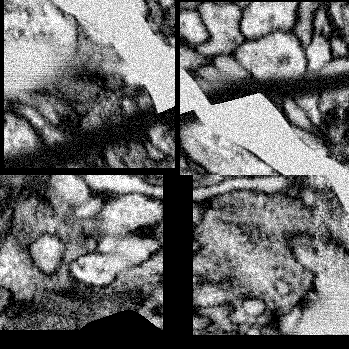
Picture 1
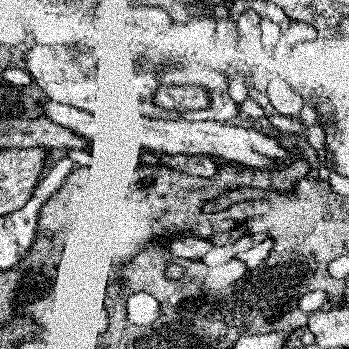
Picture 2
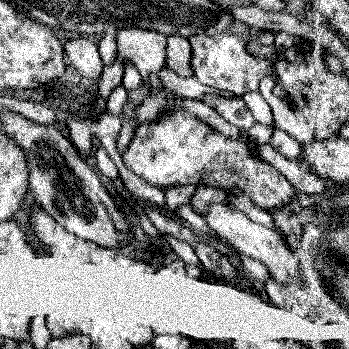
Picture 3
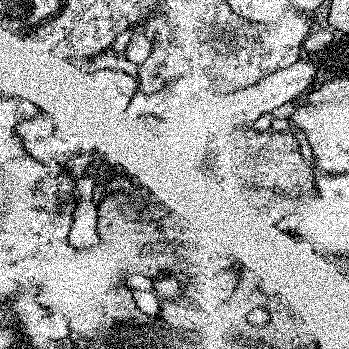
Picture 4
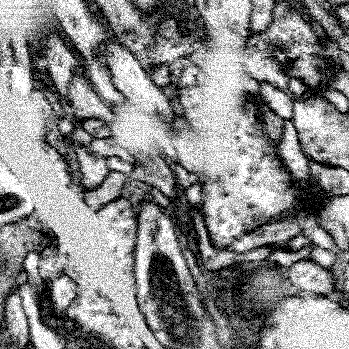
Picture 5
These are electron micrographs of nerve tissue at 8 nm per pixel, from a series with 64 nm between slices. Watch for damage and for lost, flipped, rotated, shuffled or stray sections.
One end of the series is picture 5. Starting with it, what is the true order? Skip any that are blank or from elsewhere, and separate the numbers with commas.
5, 3, 1, 2, 4

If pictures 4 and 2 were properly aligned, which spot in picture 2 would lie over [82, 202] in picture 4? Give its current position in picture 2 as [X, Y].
[316, 128]

